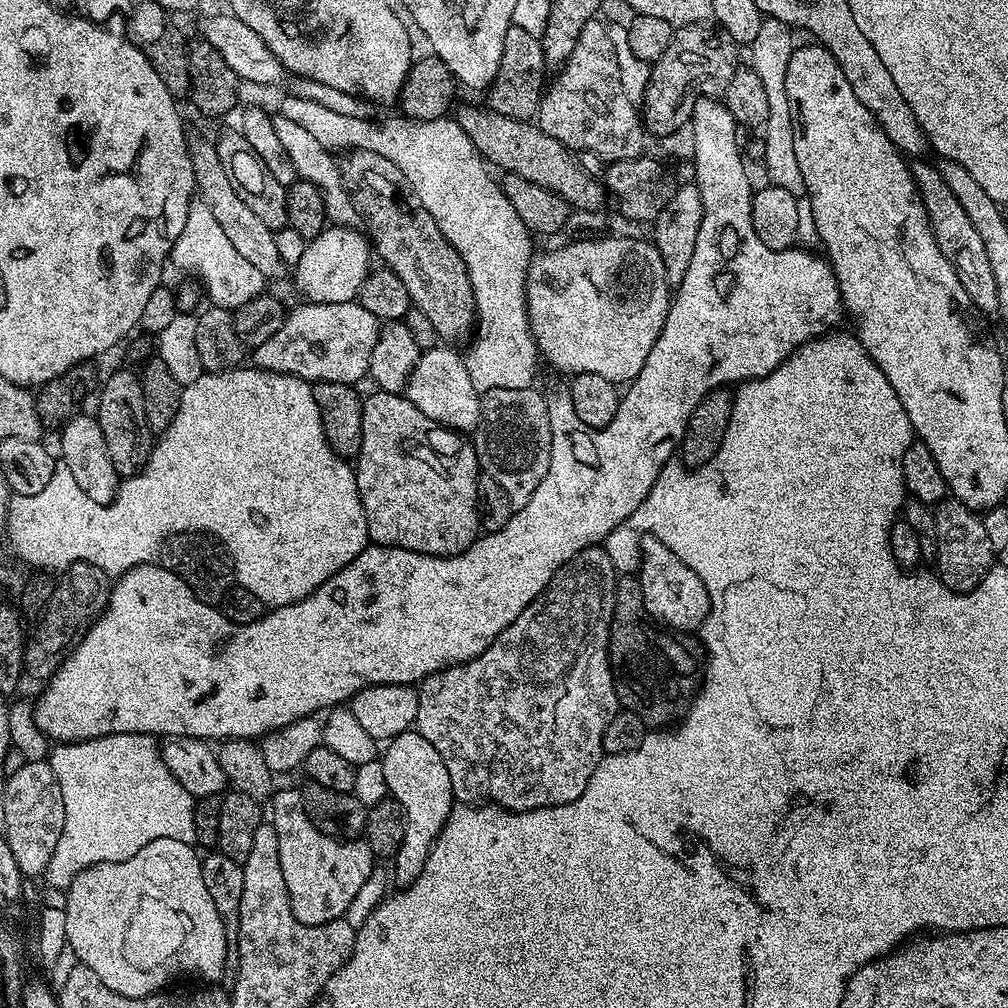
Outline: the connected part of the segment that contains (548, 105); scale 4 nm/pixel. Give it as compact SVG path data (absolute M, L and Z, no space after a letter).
M600 18L590 19L582 26L574 54L555 73L556 81L547 85L538 109L538 123L547 136L562 142L573 153L593 152L604 162L634 160L645 151L646 129L637 105L632 105L633 97L622 90L618 54L608 30L609 25Z

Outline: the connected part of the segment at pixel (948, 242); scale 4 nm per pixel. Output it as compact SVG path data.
M920 158L913 159L912 180L916 183L916 193L920 195L922 206L928 215L934 238L942 250L942 254L954 266L958 273L958 282L962 282L962 290L970 294L970 302L977 313L995 313L998 309L998 286L994 283L994 274L990 274L990 262L986 258L986 248L978 238L978 230L966 218L966 210L958 203L958 198L950 191L950 186L940 177L939 167L923 164Z

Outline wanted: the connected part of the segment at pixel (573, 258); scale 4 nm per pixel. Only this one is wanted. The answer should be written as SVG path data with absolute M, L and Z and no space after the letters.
M608 236L605 240L576 240L573 244L566 245L564 252L560 248L552 248L541 256L540 253L533 255L528 261L528 282L524 285L524 297L528 299L528 327L532 330L532 337L536 339L537 353L543 359L545 356L558 371L568 372L567 374L602 374L602 378L611 380L617 386L624 386L635 380L642 366L646 366L646 358L650 358L650 350L654 342L658 342L658 334L662 334L662 326L666 322L670 285L666 278L666 266L662 266L662 258L655 244L644 240L635 240L632 236Z

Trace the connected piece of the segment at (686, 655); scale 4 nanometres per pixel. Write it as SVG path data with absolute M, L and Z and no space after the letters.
M621 575L617 579L614 618L608 639L608 660L612 663L612 677L616 683L616 696L620 700L621 709L636 714L652 730L670 726L679 721L687 713L702 687L702 656L697 645L693 644L688 641L688 638L681 638L653 623L648 611L644 609L642 586L635 575Z

